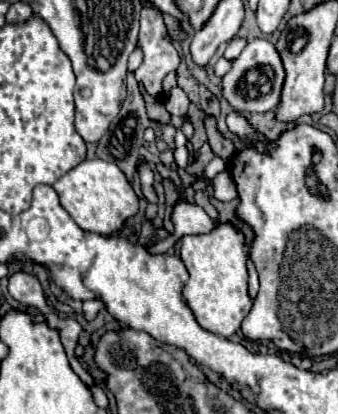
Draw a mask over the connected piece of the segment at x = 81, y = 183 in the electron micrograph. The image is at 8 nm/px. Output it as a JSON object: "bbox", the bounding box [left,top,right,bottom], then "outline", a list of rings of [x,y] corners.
{"bbox":[53,158,139,236],"outline":[[[99,158],[81,162],[65,176],[61,176],[53,184],[53,188],[61,198],[61,206],[69,212],[69,216],[77,222],[77,226],[101,236],[117,234],[123,228],[123,224],[129,218],[133,218],[139,210],[139,198],[133,186],[129,184],[127,176],[117,168],[117,164]]]}

